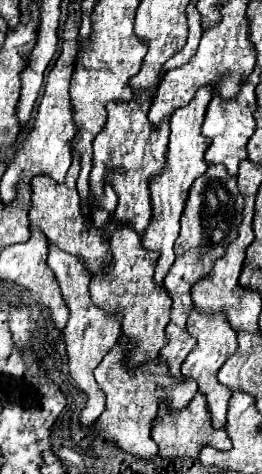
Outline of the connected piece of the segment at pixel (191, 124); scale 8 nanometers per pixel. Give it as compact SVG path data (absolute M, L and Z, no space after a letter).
M200 88L196 92L192 104L178 108L172 118L170 118L170 142L168 142L168 168L164 168L164 176L152 180L152 224L148 232L142 236L142 244L148 250L158 252L158 262L156 262L156 272L154 280L158 286L162 286L164 276L168 274L170 266L174 264L174 242L180 232L180 218L188 200L188 192L194 184L196 178L200 178L206 172L204 164L204 148L208 148L208 142L204 136L200 136L200 124L204 120L204 112L212 96L208 96L206 88Z

